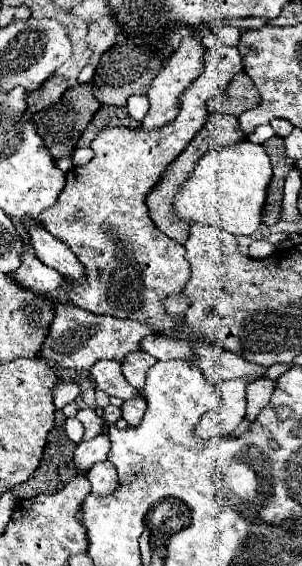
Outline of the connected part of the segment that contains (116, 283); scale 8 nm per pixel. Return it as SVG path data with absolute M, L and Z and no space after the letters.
M218 43L216 47L206 49L204 71L198 77L198 81L194 81L184 91L178 117L172 123L168 123L156 131L116 129L116 127L100 131L100 135L90 145L94 151L92 161L88 165L82 165L82 167L72 167L66 173L66 187L58 195L58 201L42 213L42 223L44 223L46 231L50 231L56 239L66 243L72 249L72 253L78 257L78 261L86 267L84 283L76 285L76 283L68 281L68 297L72 299L72 303L76 303L78 307L82 307L90 313L98 313L98 315L102 313L102 315L112 315L112 317L122 317L122 319L144 321L148 327L152 327L160 335L192 343L194 355L188 359L188 363L198 367L202 371L204 379L214 383L214 385L220 385L224 381L238 379L238 377L258 377L260 367L252 361L242 359L240 355L224 351L224 347L218 347L218 343L198 341L196 333L190 331L190 325L186 325L182 317L178 319L178 317L166 313L164 299L168 295L180 293L186 287L186 283L190 279L190 265L184 257L184 245L178 245L176 241L172 241L168 235L164 235L152 223L152 219L148 215L148 207L146 207L146 197L152 191L152 187L162 179L166 167L176 161L176 157L186 149L190 139L204 127L204 123L208 119L208 111L204 109L206 99L210 99L218 91L224 91L228 87L230 79L240 71L242 71L242 55L236 47L228 47L224 43Z

